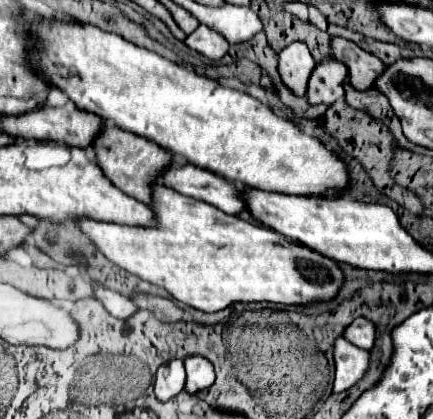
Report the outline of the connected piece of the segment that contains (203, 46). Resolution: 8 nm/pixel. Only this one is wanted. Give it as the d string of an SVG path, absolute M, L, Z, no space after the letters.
M199 25L191 35L187 35L185 45L189 49L201 53L209 61L219 61L227 53L227 49L229 49L227 41L223 37L219 37L219 33L211 31L211 29L203 27L203 25Z

